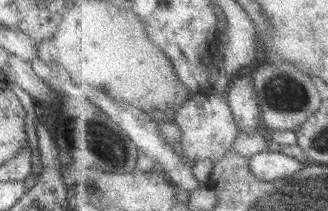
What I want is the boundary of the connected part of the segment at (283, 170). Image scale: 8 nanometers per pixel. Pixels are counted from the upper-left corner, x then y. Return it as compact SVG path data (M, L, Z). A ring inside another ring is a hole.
M283 151L260 153L251 158L251 170L266 181L278 181L292 178L305 170L304 163L295 157L286 155Z

